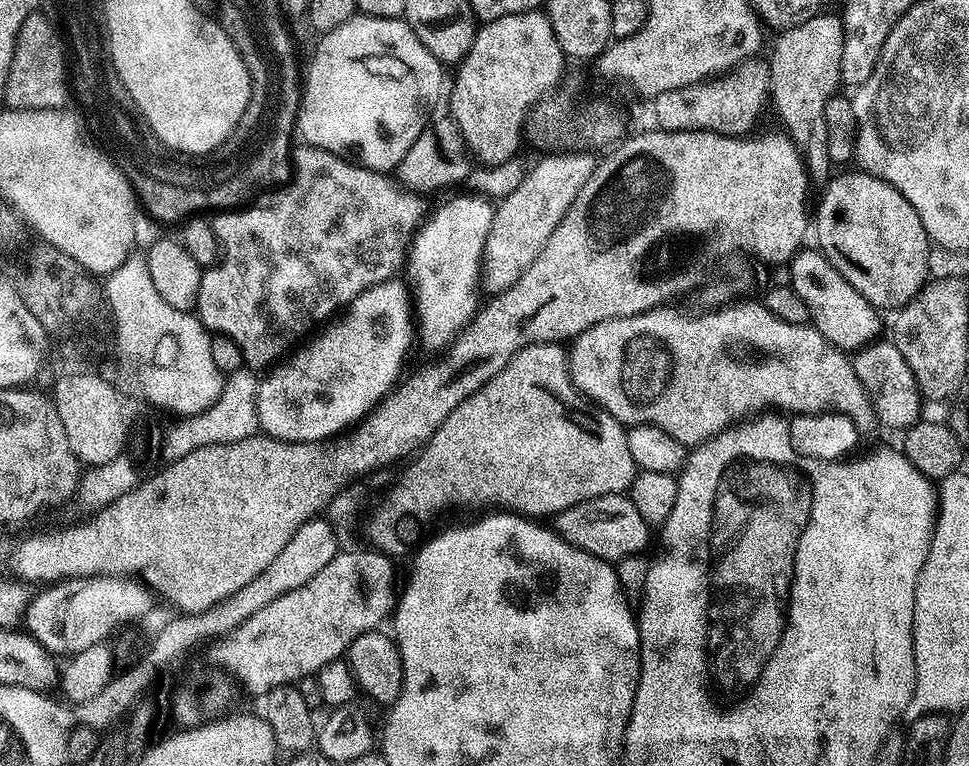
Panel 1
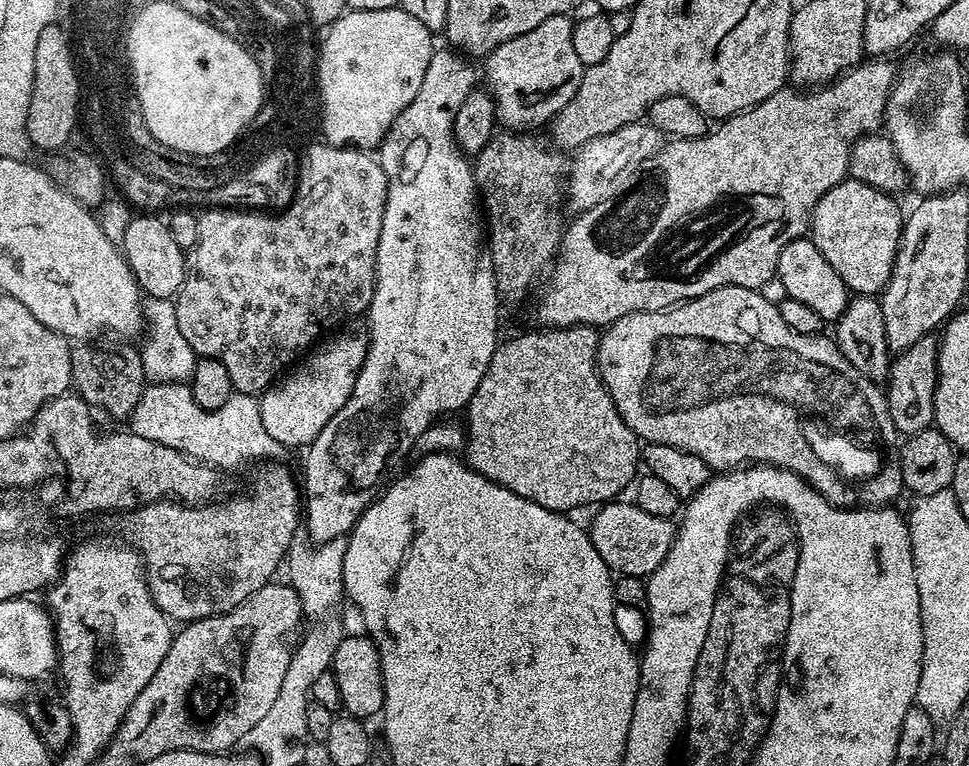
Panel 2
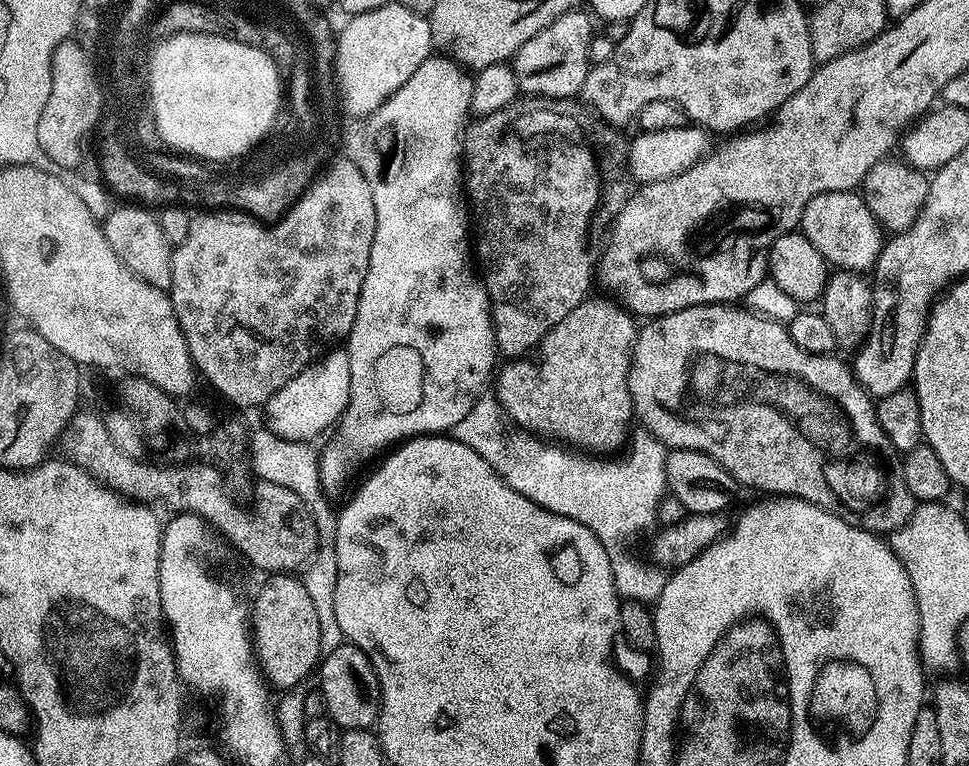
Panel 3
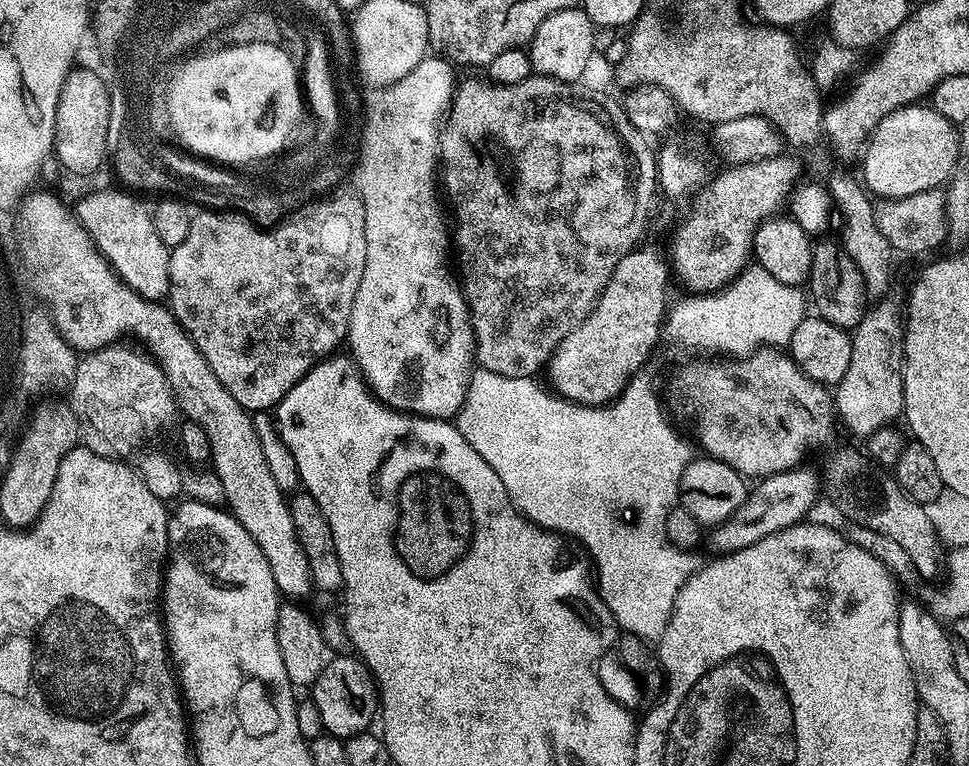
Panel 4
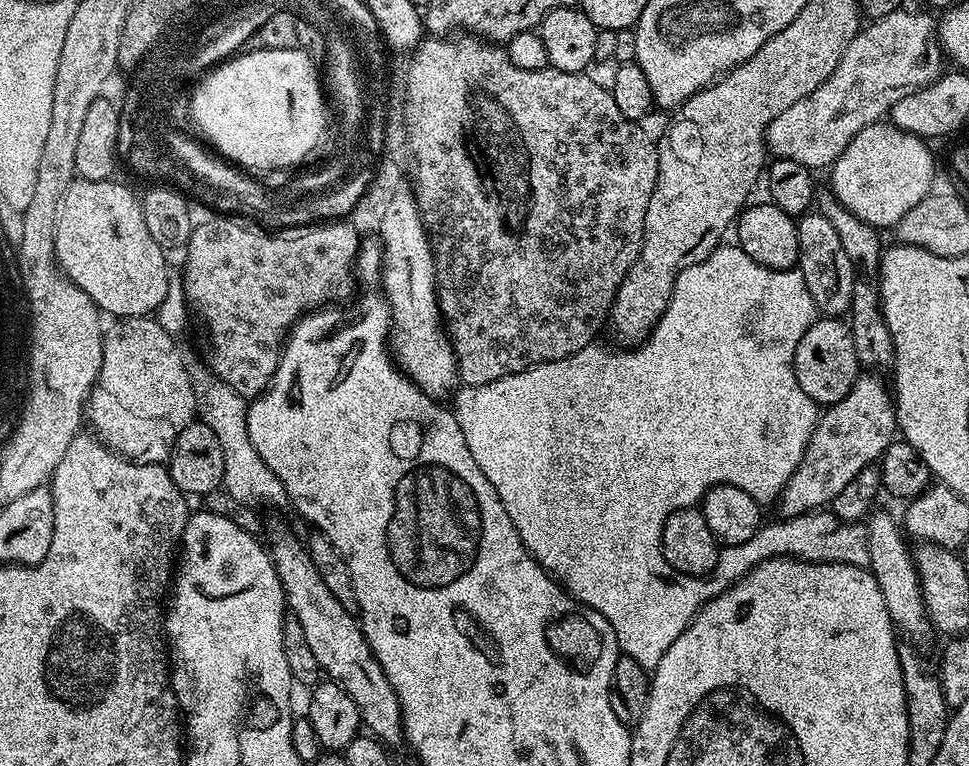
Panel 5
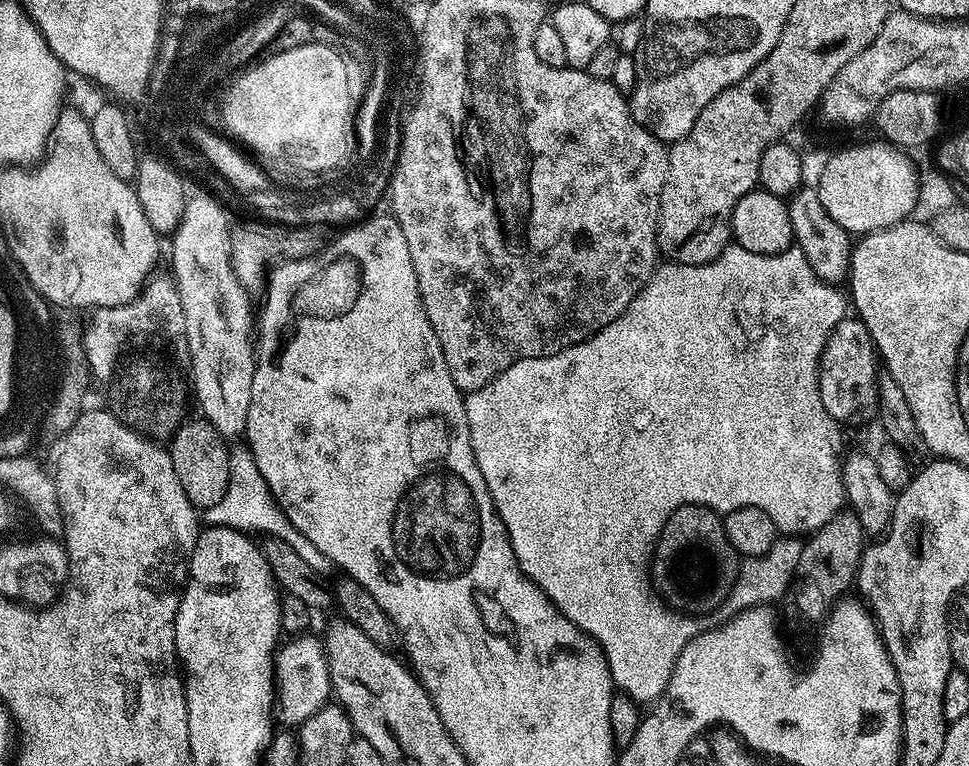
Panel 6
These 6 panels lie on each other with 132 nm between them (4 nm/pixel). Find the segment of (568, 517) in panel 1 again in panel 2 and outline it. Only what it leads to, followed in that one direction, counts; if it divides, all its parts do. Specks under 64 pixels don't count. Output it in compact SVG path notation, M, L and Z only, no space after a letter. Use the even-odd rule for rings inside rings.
M634 502L620 503L599 505L595 509L596 517L592 520L592 528L587 529L587 534L594 542L594 550L598 550L602 562L606 562L613 573L647 578L654 570L658 570L658 566L662 566L666 554L670 554L677 525L669 518L654 518L654 514L646 514L646 510Z

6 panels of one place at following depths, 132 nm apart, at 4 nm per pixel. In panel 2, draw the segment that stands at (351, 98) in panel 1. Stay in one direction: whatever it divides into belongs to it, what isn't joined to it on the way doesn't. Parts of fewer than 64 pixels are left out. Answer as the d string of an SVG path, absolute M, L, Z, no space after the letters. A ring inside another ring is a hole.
M399 6L390 10L366 10L365 12L349 10L340 19L335 20L325 32L328 33L324 36L324 45L322 43L319 45L318 63L315 65L315 79L318 81L318 88L320 84L320 128L324 131L323 139L336 148L355 146L361 150L375 149L383 140L384 135L392 129L394 120L410 106L410 102L414 102L414 98L418 94L418 86L422 86L422 78L426 78L426 66L430 66L430 58L434 51L433 33L429 32L426 26L422 26L422 22L418 22L418 18L406 14Z

